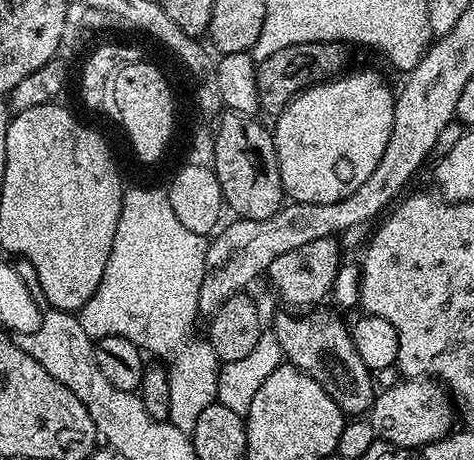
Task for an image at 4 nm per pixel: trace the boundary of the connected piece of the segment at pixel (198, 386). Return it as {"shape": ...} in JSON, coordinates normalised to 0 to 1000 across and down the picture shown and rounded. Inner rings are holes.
{"shape":[[[270,402],[259,417],[259,450],[247,478],[247,504],[238,513],[238,539],[222,574],[222,600],[200,641],[162,683],[167,700],[194,739],[222,730],[264,730],[264,739],[281,739],[281,748],[289,748],[304,765],[321,761],[327,770],[371,767],[369,780],[357,789],[361,850],[354,904],[367,926],[397,939],[416,922],[424,896],[432,896],[441,878],[456,874],[460,861],[466,789],[449,765],[443,741],[428,739],[414,752],[386,752],[411,709],[411,691],[422,689],[420,637],[439,533],[439,520],[430,511],[403,504],[373,478],[350,411],[325,413],[319,404]]]}

